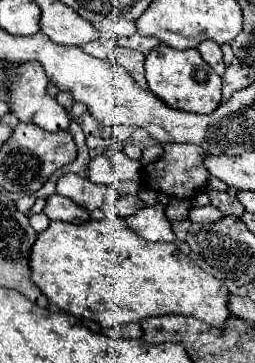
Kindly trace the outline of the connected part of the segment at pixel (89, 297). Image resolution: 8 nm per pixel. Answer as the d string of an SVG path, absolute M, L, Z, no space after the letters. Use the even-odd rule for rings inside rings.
M52 221L48 229L38 233L36 245L32 247L32 281L40 287L40 291L56 303L62 311L72 313L76 317L86 317L102 327L118 327L132 321L142 321L146 317L158 315L192 315L210 325L224 325L224 321L232 315L228 309L228 287L194 265L188 257L180 253L174 243L152 243L136 235L126 227L124 221L86 221L86 223L66 223Z

